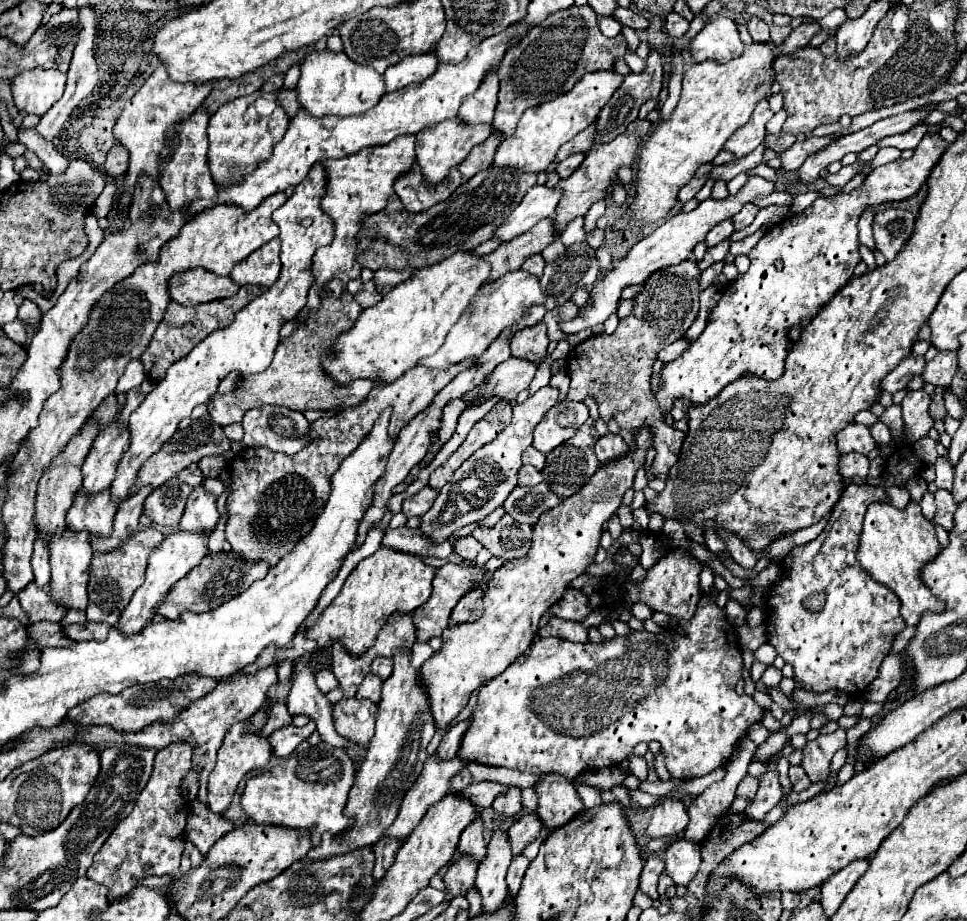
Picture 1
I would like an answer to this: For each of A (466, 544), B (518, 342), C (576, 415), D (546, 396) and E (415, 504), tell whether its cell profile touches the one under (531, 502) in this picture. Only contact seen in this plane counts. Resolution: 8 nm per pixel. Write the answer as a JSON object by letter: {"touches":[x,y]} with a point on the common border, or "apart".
{"A":"apart","B":"apart","C":"apart","D":{"touches":[508,494]},"E":"apart"}

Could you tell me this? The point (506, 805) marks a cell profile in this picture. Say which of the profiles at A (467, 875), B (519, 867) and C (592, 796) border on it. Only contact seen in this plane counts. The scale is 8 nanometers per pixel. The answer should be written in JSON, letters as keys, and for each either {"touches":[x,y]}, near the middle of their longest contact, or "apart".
{"A":"apart","B":"apart","C":"apart"}

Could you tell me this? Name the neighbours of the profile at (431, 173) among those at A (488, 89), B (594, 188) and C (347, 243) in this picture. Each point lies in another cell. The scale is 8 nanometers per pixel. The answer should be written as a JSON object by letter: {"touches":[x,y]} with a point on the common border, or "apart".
{"A":{"touches":[472,125]},"B":"apart","C":{"touches":[415,149]}}

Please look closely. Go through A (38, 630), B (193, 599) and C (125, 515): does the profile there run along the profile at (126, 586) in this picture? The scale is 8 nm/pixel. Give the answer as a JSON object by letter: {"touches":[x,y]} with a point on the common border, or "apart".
{"A":"apart","B":"apart","C":{"touches":[120,545]}}

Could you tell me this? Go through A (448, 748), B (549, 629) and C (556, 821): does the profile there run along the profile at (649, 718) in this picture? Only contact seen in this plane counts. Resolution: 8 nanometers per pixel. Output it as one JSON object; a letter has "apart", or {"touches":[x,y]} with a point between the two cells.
{"A":{"touches":[464,735]},"B":{"touches":[562,638]},"C":{"touches":[560,774]}}

